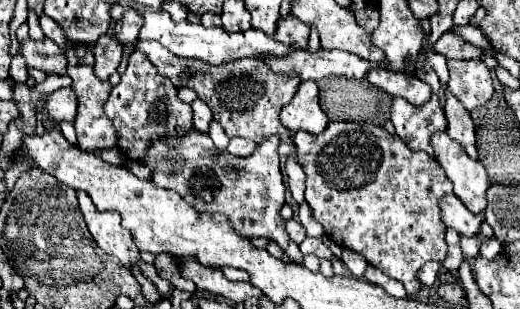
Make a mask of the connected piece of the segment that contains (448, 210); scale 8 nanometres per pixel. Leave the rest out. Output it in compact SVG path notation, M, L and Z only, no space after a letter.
M445 194L439 200L439 210L441 210L441 220L447 228L455 228L459 234L465 236L473 236L477 234L481 222L485 220L483 214L475 216L471 214L463 202L459 202L459 198L455 194Z

